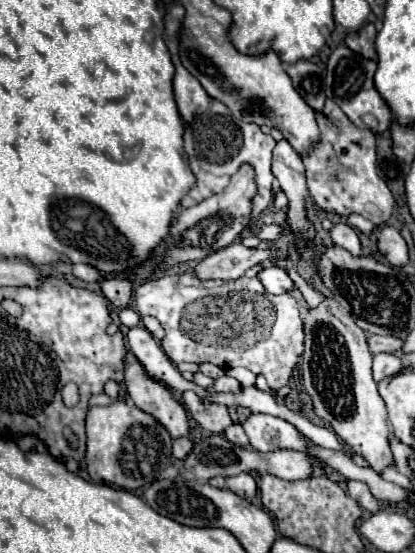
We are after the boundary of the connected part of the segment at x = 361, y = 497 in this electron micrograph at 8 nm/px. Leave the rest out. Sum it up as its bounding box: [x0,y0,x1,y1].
[347,480,383,512]

